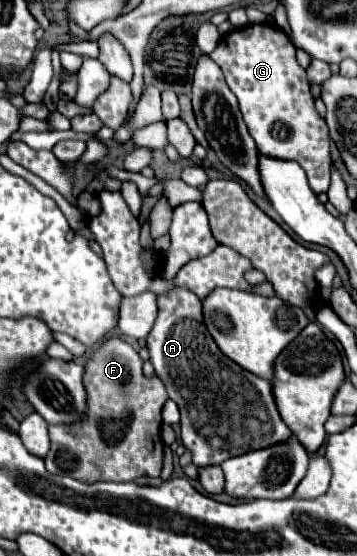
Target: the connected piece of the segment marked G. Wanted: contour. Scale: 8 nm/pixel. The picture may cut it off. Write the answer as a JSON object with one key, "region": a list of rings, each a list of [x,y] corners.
{"region":[[[267,22],[247,24],[245,28],[235,28],[227,32],[219,40],[219,46],[209,56],[219,64],[219,68],[225,74],[227,86],[237,96],[243,120],[249,128],[249,134],[257,142],[257,148],[265,152],[267,156],[275,156],[283,160],[297,160],[299,166],[307,172],[309,186],[313,188],[313,192],[315,194],[327,192],[332,167],[331,156],[329,156],[329,144],[331,144],[329,128],[313,104],[313,96],[311,96],[309,82],[307,82],[307,72],[295,60],[295,48],[293,44],[289,44],[289,36],[275,24],[267,24]]]}

